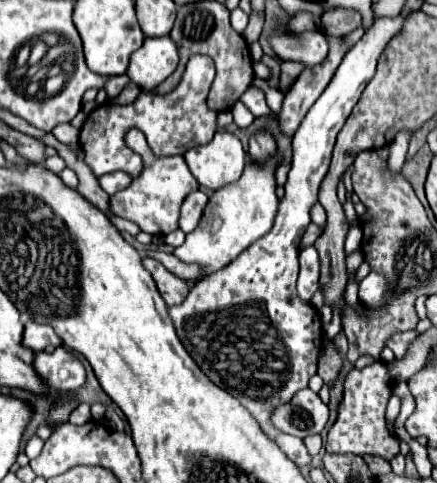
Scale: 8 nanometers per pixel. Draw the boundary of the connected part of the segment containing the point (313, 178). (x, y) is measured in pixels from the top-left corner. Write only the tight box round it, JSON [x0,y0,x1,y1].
[169,16,405,466]

